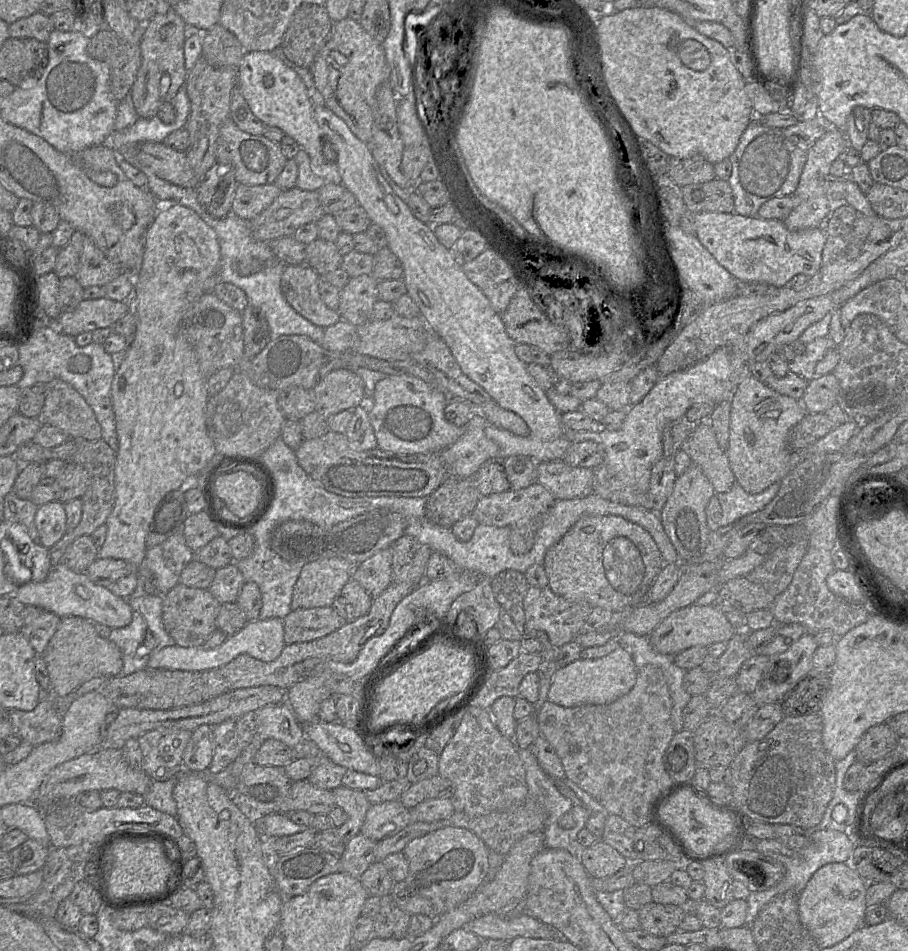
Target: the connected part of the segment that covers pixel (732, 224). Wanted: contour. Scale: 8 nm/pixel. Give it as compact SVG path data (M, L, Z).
M702 212L694 214L698 240L717 262L742 285L785 287L797 274L809 278L821 267L826 232L822 227L790 231L782 220L742 216L736 213Z

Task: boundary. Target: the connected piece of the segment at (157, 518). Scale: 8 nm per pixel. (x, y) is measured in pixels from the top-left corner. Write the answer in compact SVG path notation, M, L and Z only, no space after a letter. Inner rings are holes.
M173 490L167 493L159 503L146 536L147 548L157 546L169 537L184 529L188 509L184 493Z

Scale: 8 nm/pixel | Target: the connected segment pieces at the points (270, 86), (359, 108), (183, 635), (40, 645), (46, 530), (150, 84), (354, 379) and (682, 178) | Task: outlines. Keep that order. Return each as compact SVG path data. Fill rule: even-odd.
M280 46L279 52L271 52L271 51L246 52L239 67L237 68L238 69L238 85L240 87L241 94L244 97L244 99L246 100L246 102L248 103L252 113L257 118L259 118L266 126L274 126L274 127L280 128L284 132L285 135L292 137L299 144L301 149L303 149L309 155L311 169L316 175L324 178L326 180L326 183L330 182L333 184L341 184L342 179L341 179L341 176L339 173L338 166L336 164L336 151L331 150L332 156L328 156L328 152L326 150L325 143L323 142L323 139L322 139L322 132L321 132L320 127L319 127L319 125L314 117L314 103L311 101L311 99L308 95L307 89L306 89L304 83L302 82L301 78L290 66L288 66L284 62L285 59L286 59L286 57L284 57L284 55L281 53L281 46Z
M346 17L333 23L330 39L316 55L310 71L324 105L342 119L359 140L368 143L375 119L376 89L384 81L389 81L382 43L375 41L359 21Z
M178 583L163 595L162 622L167 634L181 647L202 646L218 630L216 617L221 603L208 589L190 588Z
M26 606L21 632L37 655L43 655L49 641L57 631L61 618L36 606Z
M56 500L38 507L35 525L39 533L39 543L49 549L67 532L64 503Z
M161 4L161 10L144 25L139 45L141 65L130 91L139 118L156 116L161 106L171 102L186 83L188 72L184 65L184 41L187 25L172 7Z
M352 369L326 374L313 388L315 412L328 419L344 410L354 410L364 397L364 382Z
M700 155L689 158L670 157L667 175L679 186L705 183L716 178L714 165Z

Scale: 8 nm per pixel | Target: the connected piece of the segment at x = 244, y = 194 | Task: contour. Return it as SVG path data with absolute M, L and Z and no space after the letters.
M274 183L257 186L238 184L231 212L250 221L269 207L281 192L282 190Z

